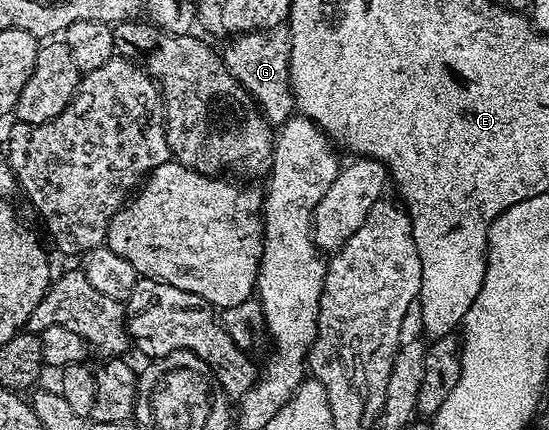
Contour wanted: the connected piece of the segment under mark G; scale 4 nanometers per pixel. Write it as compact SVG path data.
M285 30L250 31L229 40L220 54L226 68L240 81L242 88L254 98L258 110L271 124L281 125L295 114L294 90L290 88L290 36Z

